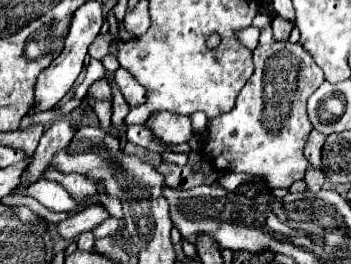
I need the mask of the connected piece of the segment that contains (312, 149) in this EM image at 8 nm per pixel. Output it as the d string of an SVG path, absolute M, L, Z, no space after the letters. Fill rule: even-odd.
M311 131L307 143L305 143L305 157L313 167L321 165L321 149L323 149L325 137L319 131Z

